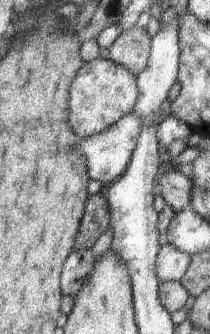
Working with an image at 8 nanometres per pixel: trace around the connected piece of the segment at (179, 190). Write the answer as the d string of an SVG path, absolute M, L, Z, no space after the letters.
M166 167L157 181L162 186L161 197L175 213L189 207L193 184L187 171L180 172Z

